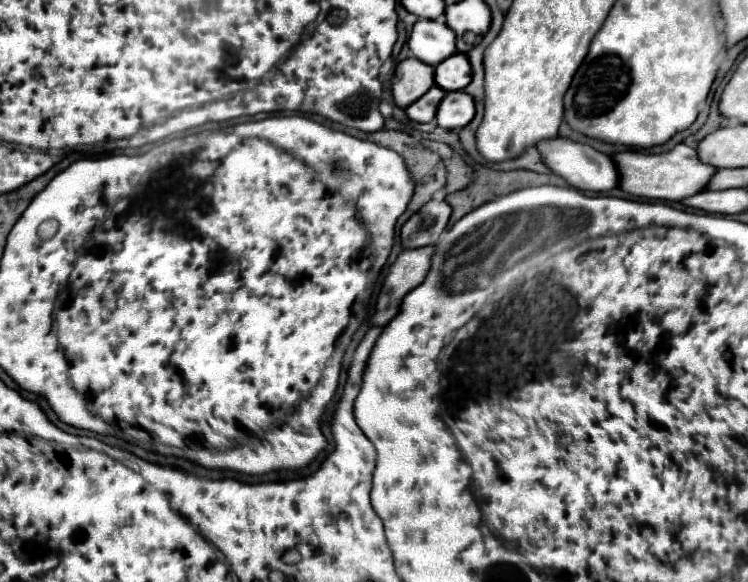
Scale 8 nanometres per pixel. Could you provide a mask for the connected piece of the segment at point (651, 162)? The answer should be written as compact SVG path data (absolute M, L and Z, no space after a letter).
M678 143L672 151L666 153L638 153L638 151L620 151L610 155L618 165L618 187L630 195L642 195L642 199L660 199L660 201L680 201L684 197L696 195L706 189L710 177L716 173L710 165L704 165L696 149Z

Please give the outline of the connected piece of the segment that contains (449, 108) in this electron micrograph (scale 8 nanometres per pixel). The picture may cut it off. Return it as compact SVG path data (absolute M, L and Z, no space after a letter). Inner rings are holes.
M452 91L446 93L446 97L442 99L436 113L436 121L444 129L460 129L474 119L474 113L476 109L474 109L472 95L464 91Z

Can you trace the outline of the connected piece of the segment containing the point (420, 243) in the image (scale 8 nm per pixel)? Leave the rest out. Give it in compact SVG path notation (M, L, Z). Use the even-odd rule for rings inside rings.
M432 199L428 201L418 213L414 213L400 231L402 247L414 249L414 247L426 247L436 245L438 237L446 229L452 215L452 207L446 201Z

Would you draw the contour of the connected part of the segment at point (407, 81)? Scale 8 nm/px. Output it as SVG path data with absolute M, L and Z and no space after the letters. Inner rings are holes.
M404 59L392 77L392 95L398 107L406 109L434 85L434 67L420 59Z

